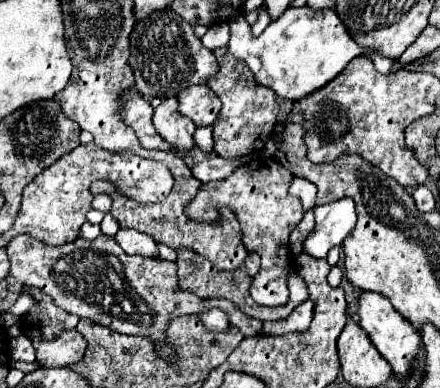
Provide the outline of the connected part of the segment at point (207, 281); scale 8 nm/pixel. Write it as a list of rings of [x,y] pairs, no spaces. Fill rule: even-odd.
[[[176,249],[176,267],[178,267],[178,289],[180,291],[190,291],[194,295],[198,295],[200,299],[230,299],[236,307],[240,307],[242,313],[254,317],[254,319],[260,319],[260,321],[278,321],[278,319],[286,319],[288,313],[302,301],[308,299],[308,291],[306,291],[306,283],[304,279],[298,275],[298,273],[290,273],[290,299],[286,305],[282,307],[258,307],[252,299],[250,299],[250,283],[254,276],[260,269],[260,255],[256,253],[250,253],[246,257],[246,261],[234,269],[234,271],[220,271],[218,267],[214,267],[208,259],[204,259],[202,255],[198,255],[196,251],[192,249]]]

